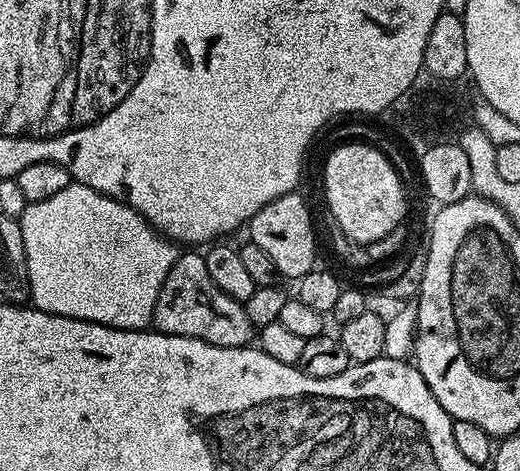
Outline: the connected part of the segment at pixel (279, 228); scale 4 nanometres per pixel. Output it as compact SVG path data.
M292 191L273 199L261 211L257 211L249 222L249 241L269 255L276 265L276 271L284 278L298 279L316 268L315 225L311 222L311 209L299 191Z

